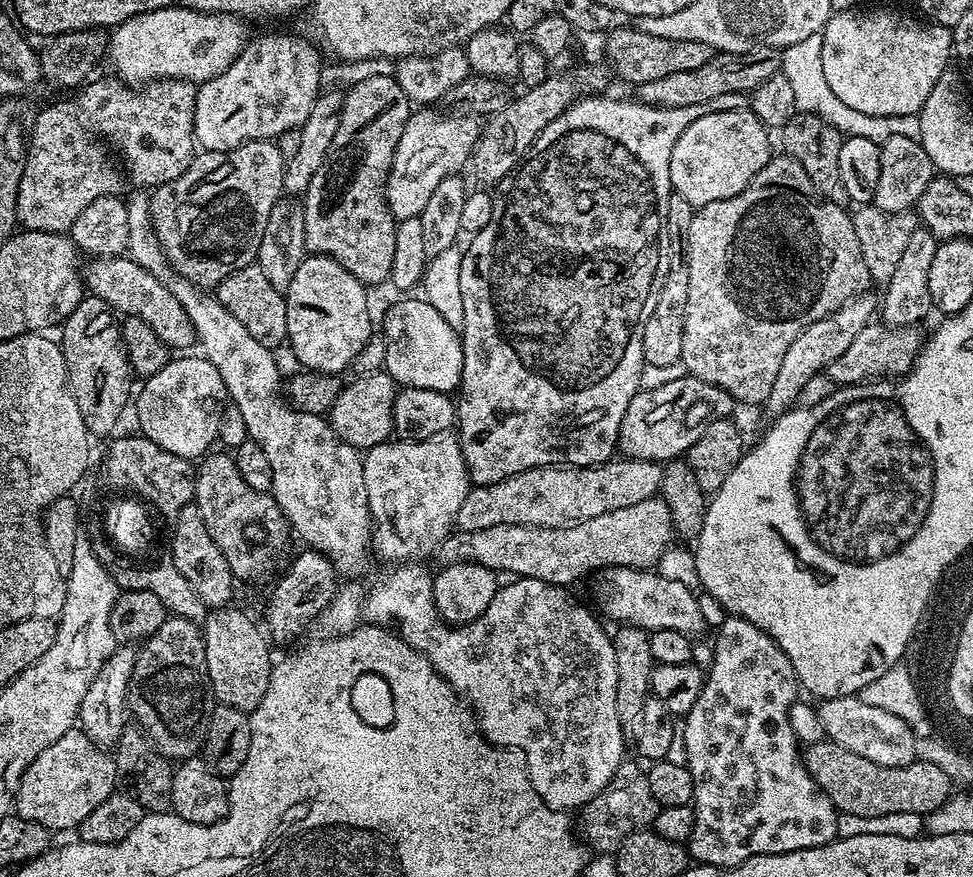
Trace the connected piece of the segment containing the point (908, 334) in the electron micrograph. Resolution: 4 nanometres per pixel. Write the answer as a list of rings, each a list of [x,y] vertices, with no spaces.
[[[883,322],[868,324],[866,330],[854,338],[854,343],[839,358],[834,358],[826,374],[837,386],[872,382],[877,378],[899,378],[912,371],[920,354],[922,336],[916,331],[915,327],[893,328]]]

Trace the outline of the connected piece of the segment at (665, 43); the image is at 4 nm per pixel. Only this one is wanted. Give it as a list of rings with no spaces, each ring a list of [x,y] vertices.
[[[639,26],[612,28],[607,33],[604,52],[607,63],[612,63],[613,70],[633,86],[686,70],[698,70],[698,66],[706,66],[706,62],[710,62],[713,54],[714,50],[706,46],[706,42],[678,42],[678,38],[658,38],[654,34],[646,34]]]

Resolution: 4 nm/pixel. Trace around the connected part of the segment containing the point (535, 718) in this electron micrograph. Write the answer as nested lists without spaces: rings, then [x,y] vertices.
[[[401,563],[399,566],[393,567],[396,568],[393,572],[386,573],[372,589],[369,587],[364,597],[363,619],[367,623],[377,626],[396,626],[392,624],[400,624],[398,635],[415,652],[422,653],[434,666],[434,670],[438,670],[440,677],[472,709],[479,723],[480,733],[491,744],[497,744],[499,748],[510,748],[519,750],[522,753],[532,789],[542,798],[542,802],[546,802],[546,806],[550,806],[556,812],[567,813],[571,813],[573,811],[572,808],[575,808],[575,810],[582,809],[585,804],[590,803],[611,782],[611,776],[618,770],[620,762],[626,756],[624,754],[626,737],[622,730],[620,715],[618,714],[618,665],[614,663],[614,646],[612,645],[612,637],[609,629],[604,629],[596,621],[591,610],[586,605],[579,604],[568,593],[571,591],[567,587],[559,584],[551,584],[550,582],[542,582],[538,578],[530,578],[529,576],[509,579],[510,582],[505,588],[504,585],[497,587],[494,598],[490,598],[490,606],[486,606],[486,610],[478,618],[474,618],[474,622],[457,624],[455,626],[446,624],[441,620],[438,610],[434,606],[434,590],[432,589],[433,573],[431,571],[427,572],[420,564],[423,563]]]

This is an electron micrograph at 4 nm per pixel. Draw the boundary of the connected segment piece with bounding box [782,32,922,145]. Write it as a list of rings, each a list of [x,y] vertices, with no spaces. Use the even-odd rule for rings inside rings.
[[[815,32],[810,38],[802,38],[802,42],[794,42],[794,46],[783,49],[782,71],[790,78],[790,87],[794,90],[794,102],[797,109],[820,116],[830,126],[840,131],[841,137],[870,138],[870,142],[881,145],[886,138],[920,139],[922,126],[919,115],[915,116],[871,116],[862,114],[862,110],[854,110],[830,90],[830,82],[826,82],[826,74],[822,74],[822,35]]]

